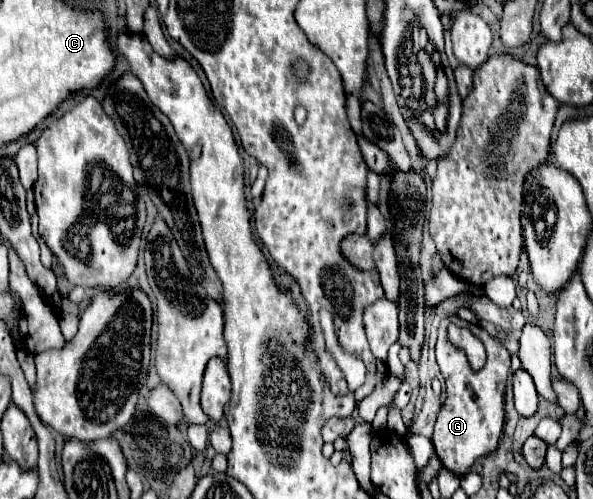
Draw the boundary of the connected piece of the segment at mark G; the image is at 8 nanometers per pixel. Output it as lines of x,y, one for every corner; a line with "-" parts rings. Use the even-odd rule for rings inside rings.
449,315
441,321
439,327
439,339
435,345
436,361
439,369
445,377
447,385
447,397
439,409
435,429
433,429
433,445
437,451
437,457
441,459
443,467
457,475
469,473
469,469
475,465
477,459
495,453
501,431
503,431
503,421
505,421
505,411
503,411
503,397
505,397
505,383
509,375
509,353
479,325
471,325
461,321
457,315
-
447,325
469,325
469,329
483,341
487,349
487,363
481,371
473,373
469,369
467,357
463,351
455,349
449,339
447,339

